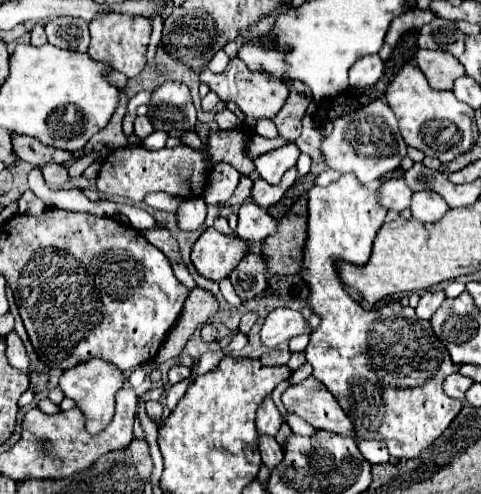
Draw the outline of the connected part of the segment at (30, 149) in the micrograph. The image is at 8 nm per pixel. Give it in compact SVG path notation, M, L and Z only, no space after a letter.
M12 134L12 146L14 146L14 154L32 166L44 166L48 162L62 164L72 158L72 154L66 150L44 146L42 142L22 134Z

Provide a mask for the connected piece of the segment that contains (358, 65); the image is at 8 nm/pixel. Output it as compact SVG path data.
M370 54L370 56L362 56L358 62L354 62L354 66L349 69L349 85L354 88L368 88L374 86L380 76L382 76L384 64L378 58L378 54Z

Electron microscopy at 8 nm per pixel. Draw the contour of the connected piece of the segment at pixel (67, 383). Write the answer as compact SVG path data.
M92 358L90 362L82 362L70 370L66 370L60 376L60 388L62 392L76 400L76 406L84 412L86 416L86 430L90 434L100 434L114 418L114 398L118 394L118 390L124 386L124 374L122 370L118 370L116 366L110 366L106 360L98 360Z

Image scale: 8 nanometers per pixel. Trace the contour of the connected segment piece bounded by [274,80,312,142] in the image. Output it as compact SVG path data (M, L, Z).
M298 80L290 82L290 96L288 96L286 104L282 106L282 110L278 112L278 116L274 118L278 134L286 142L296 142L296 138L300 136L302 118L304 118L310 102L312 102L310 88Z

